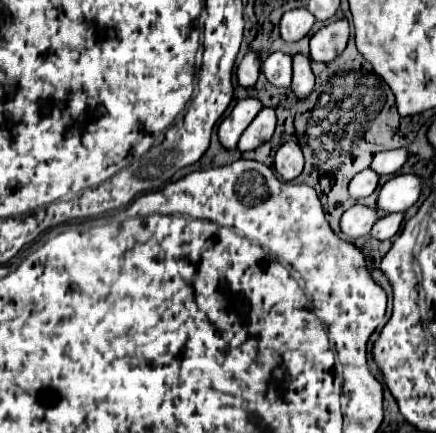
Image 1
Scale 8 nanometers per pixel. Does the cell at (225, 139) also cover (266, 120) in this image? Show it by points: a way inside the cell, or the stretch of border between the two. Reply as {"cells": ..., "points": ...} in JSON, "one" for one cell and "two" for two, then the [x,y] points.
{"cells":"two","points":[[237,149],[240,136],[250,126],[252,120],[256,118],[258,112],[263,107]]}

